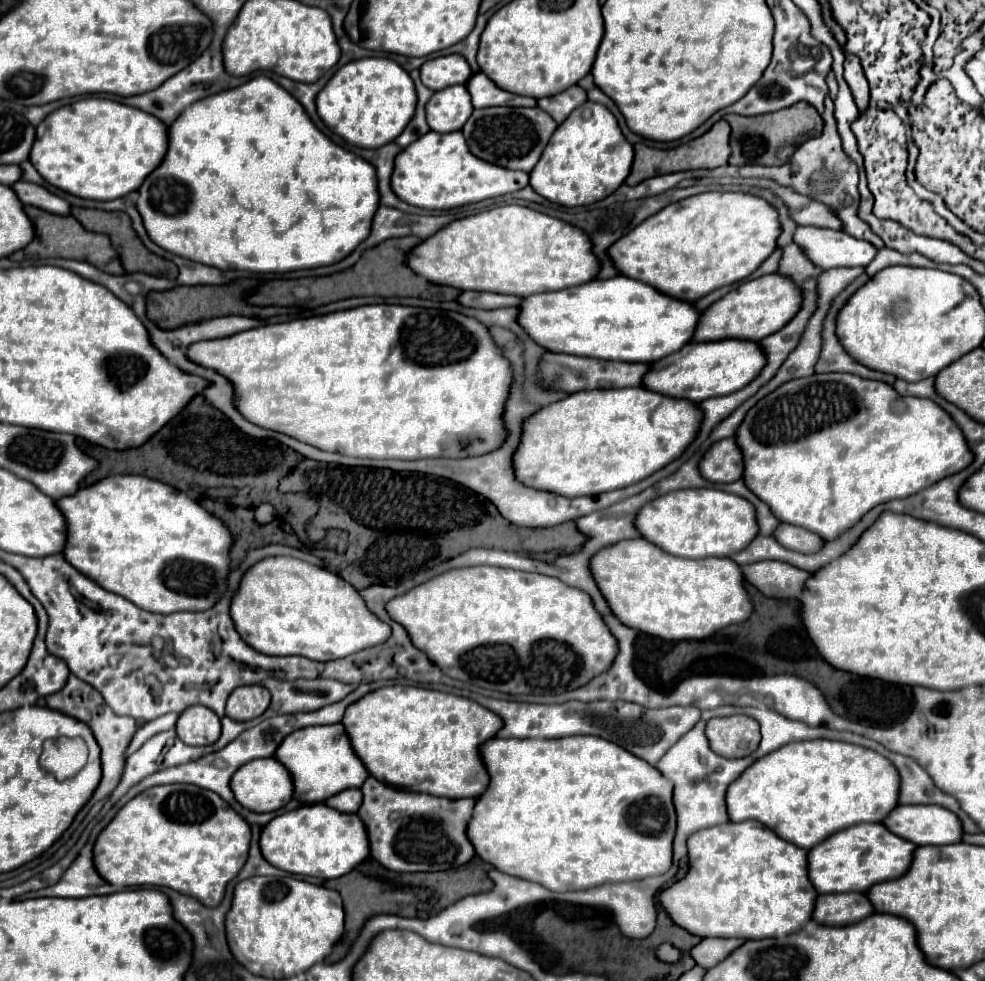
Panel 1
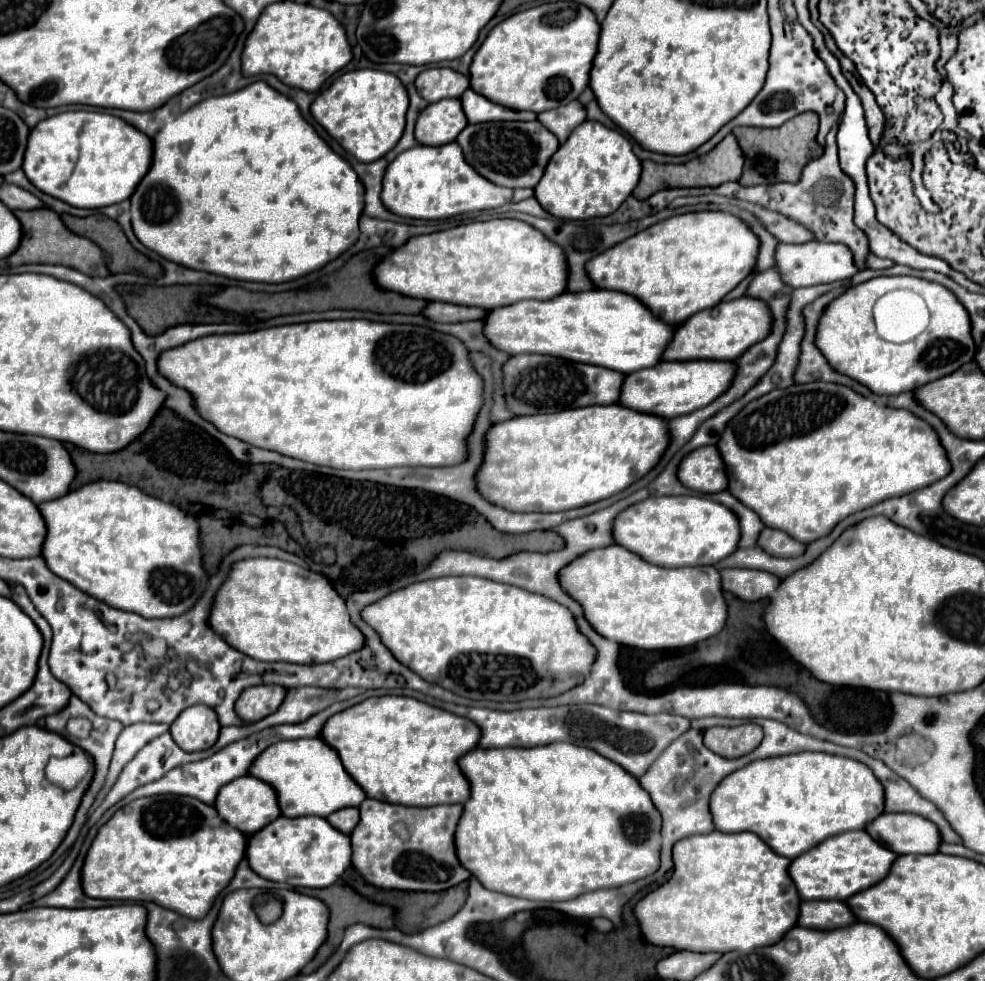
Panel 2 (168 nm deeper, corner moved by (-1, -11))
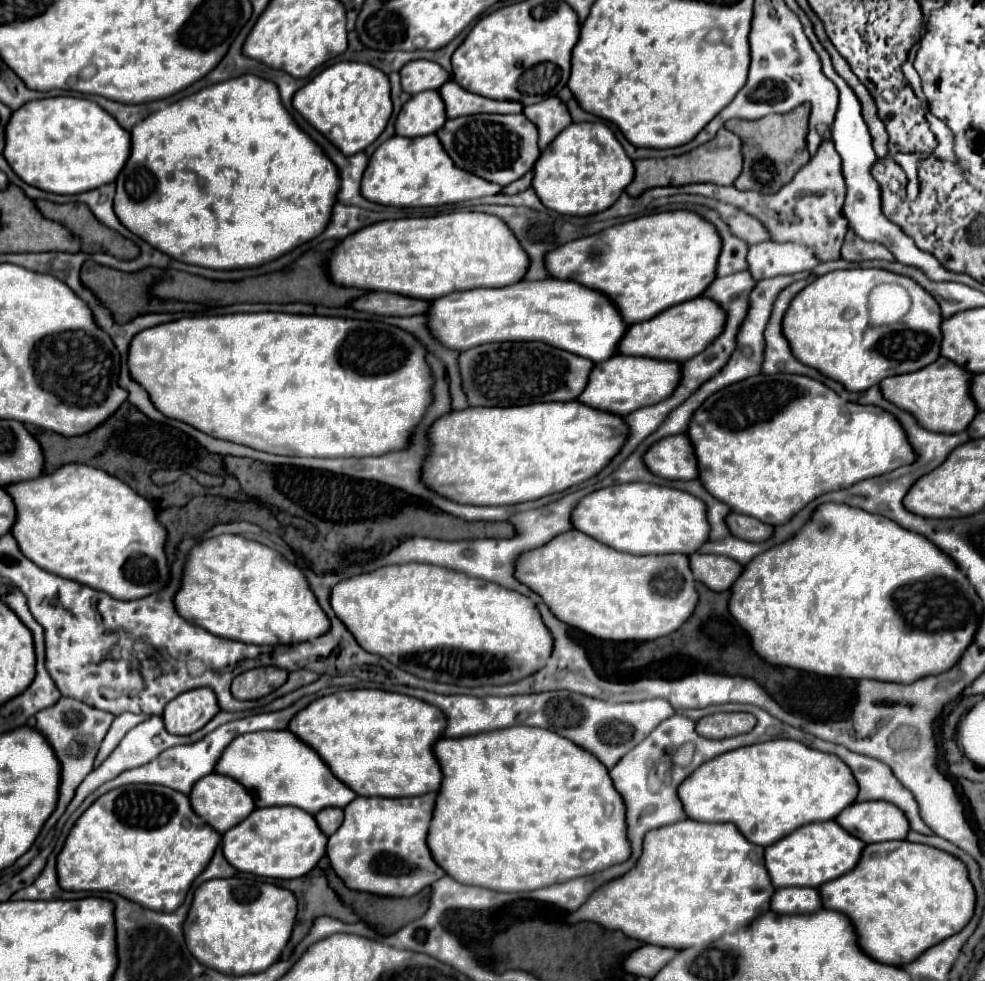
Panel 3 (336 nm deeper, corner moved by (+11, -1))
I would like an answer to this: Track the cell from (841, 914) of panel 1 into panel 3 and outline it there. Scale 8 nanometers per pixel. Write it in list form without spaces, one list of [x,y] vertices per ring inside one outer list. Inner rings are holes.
[[[786,887],[786,889],[778,889],[776,895],[772,897],[774,913],[798,915],[798,913],[814,913],[818,909],[822,909],[822,899],[818,889]]]

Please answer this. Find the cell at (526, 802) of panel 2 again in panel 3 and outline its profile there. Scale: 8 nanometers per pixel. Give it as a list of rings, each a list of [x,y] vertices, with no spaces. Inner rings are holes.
[[[516,725],[500,731],[490,731],[490,733],[480,733],[480,735],[470,735],[464,739],[448,739],[440,737],[440,741],[434,747],[436,757],[440,759],[440,767],[444,771],[444,783],[438,793],[436,801],[436,811],[432,817],[432,827],[428,833],[428,847],[432,851],[432,857],[448,875],[452,875],[456,881],[464,885],[478,885],[478,887],[488,887],[494,891],[534,891],[542,889],[554,883],[566,883],[570,879],[582,877],[582,875],[592,875],[598,871],[604,871],[612,865],[624,863],[630,855],[630,839],[626,831],[626,803],[622,795],[616,793],[608,769],[592,757],[584,747],[560,737],[554,731],[548,729],[538,729],[538,727],[526,727],[526,725]]]

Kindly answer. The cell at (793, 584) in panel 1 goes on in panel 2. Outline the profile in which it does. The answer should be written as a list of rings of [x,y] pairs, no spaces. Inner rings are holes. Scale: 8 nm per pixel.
[[[720,569],[720,579],[724,591],[730,591],[744,601],[764,599],[780,583],[776,575],[756,569]]]

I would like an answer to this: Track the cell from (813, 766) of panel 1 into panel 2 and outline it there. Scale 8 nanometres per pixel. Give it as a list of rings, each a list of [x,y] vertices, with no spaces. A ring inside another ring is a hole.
[[[814,751],[752,761],[746,767],[730,773],[724,781],[720,781],[720,785],[712,791],[710,797],[710,813],[716,829],[724,833],[752,831],[760,835],[760,839],[768,843],[772,851],[788,859],[802,855],[804,851],[816,847],[820,841],[832,835],[864,829],[882,811],[884,811],[884,789],[866,765],[848,757],[814,753]]]

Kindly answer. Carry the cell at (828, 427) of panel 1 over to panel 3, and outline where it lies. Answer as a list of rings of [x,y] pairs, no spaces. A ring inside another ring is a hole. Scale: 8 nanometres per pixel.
[[[756,375],[756,377],[744,379],[736,385],[730,385],[730,387],[724,387],[724,389],[716,391],[712,397],[708,397],[702,403],[702,407],[692,417],[688,435],[692,439],[692,445],[696,447],[696,457],[698,457],[698,463],[700,463],[700,481],[704,483],[708,493],[714,495],[716,499],[720,499],[722,503],[726,503],[732,511],[756,517],[756,519],[760,519],[768,525],[788,523],[798,511],[802,511],[810,501],[814,501],[824,491],[848,489],[858,481],[890,473],[890,471],[894,471],[902,465],[908,465],[908,463],[916,461],[916,451],[914,451],[914,447],[908,445],[910,441],[906,439],[906,431],[896,421],[896,417],[892,417],[888,411],[884,411],[882,407],[876,407],[876,405],[860,405],[860,403],[846,401],[840,395],[836,395],[830,387],[826,387],[822,381],[816,381],[816,379],[804,377],[804,375],[768,375],[768,377]]]

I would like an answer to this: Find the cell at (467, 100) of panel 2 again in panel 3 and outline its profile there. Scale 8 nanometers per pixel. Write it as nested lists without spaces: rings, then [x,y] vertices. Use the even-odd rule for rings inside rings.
[[[448,81],[440,95],[446,105],[448,119],[456,119],[460,115],[476,115],[476,113],[522,113],[522,105],[516,101],[496,101],[486,99],[482,95],[474,95],[462,89],[456,81]]]

